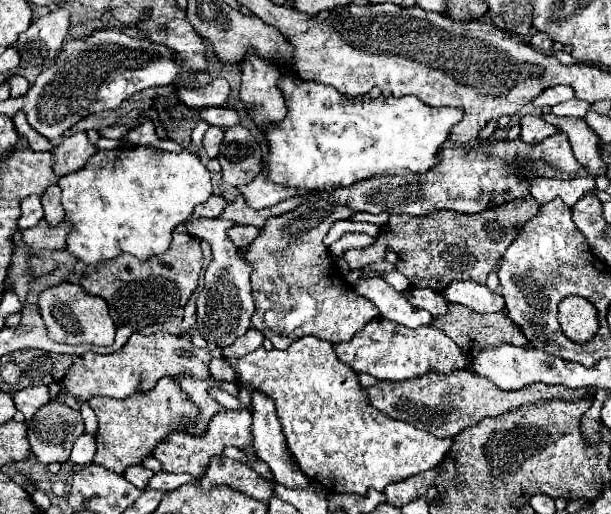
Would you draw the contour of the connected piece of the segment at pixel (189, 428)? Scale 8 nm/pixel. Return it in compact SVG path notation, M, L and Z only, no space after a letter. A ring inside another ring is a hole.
M161 378L153 390L129 396L125 400L91 398L89 406L99 418L99 430L95 434L97 452L93 456L93 464L99 464L119 476L123 476L125 468L141 464L145 456L151 456L157 444L171 432L193 434L193 426L197 424L199 416L197 404L185 396L175 378Z

